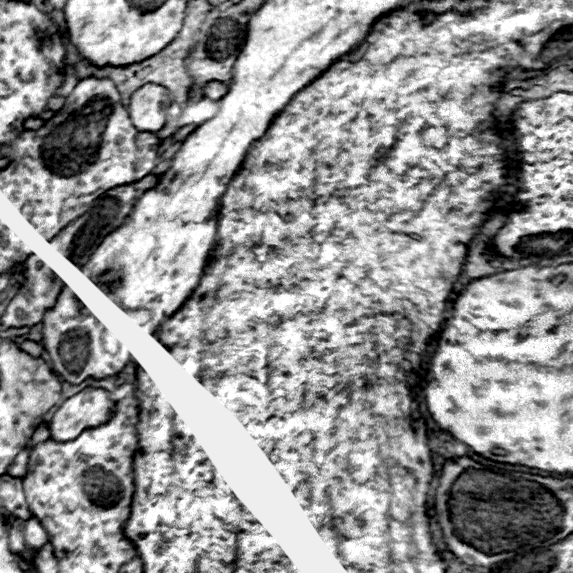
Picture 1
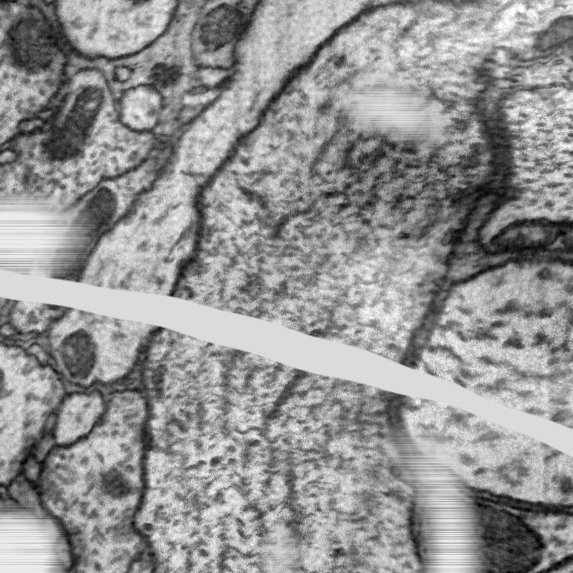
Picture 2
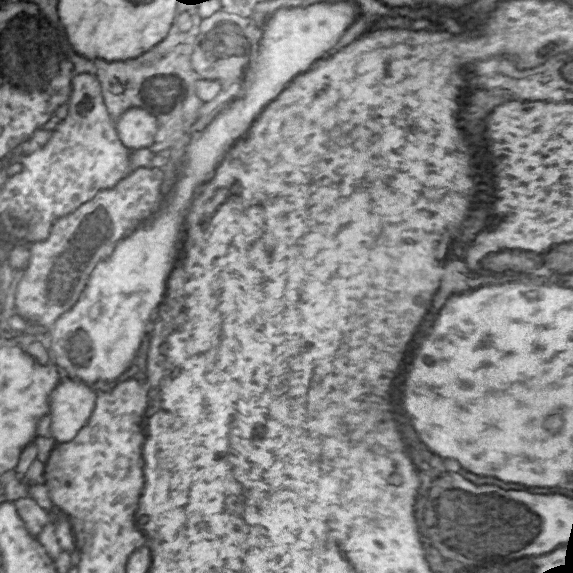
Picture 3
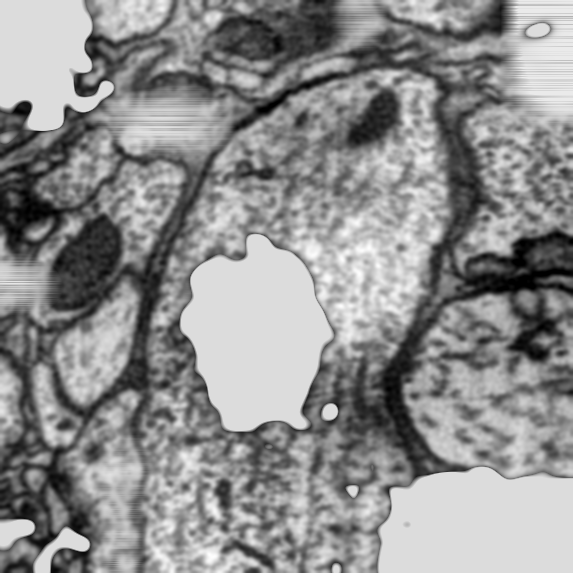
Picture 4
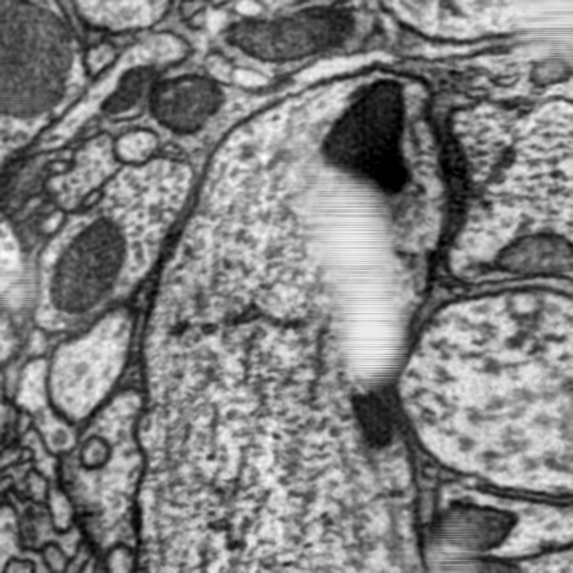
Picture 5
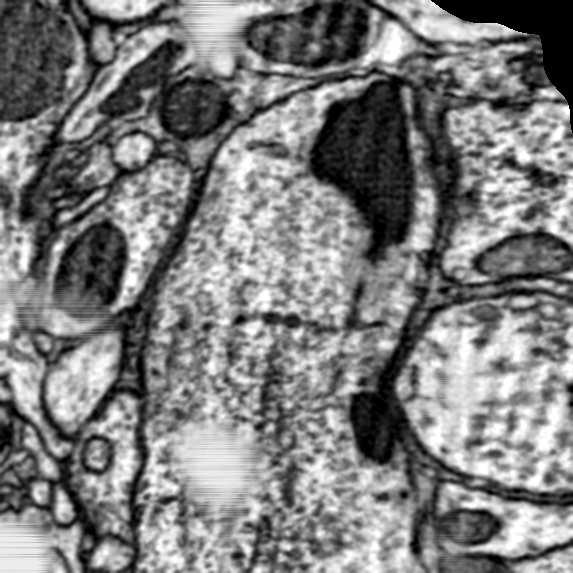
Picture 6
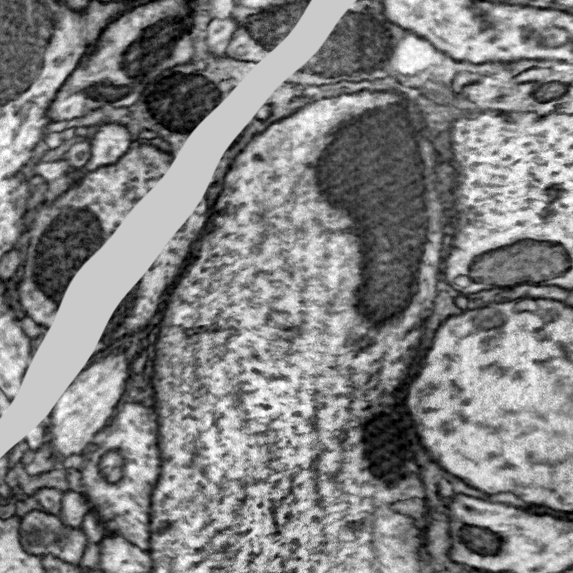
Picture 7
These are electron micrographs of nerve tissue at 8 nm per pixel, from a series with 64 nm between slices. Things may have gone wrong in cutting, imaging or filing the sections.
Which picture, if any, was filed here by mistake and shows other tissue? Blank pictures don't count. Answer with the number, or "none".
none

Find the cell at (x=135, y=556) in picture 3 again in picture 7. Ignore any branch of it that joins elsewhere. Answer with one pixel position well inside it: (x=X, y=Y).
(x=122, y=561)

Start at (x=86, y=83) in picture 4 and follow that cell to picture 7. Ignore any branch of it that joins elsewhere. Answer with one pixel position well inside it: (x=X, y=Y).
(x=77, y=1)

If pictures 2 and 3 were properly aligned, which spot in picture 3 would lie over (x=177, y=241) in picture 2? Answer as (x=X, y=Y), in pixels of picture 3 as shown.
(x=173, y=256)

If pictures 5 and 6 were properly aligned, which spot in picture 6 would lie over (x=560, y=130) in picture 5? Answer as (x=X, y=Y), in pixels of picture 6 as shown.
(x=560, y=130)

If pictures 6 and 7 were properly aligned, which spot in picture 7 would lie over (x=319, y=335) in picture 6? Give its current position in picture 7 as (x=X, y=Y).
(x=337, y=349)

